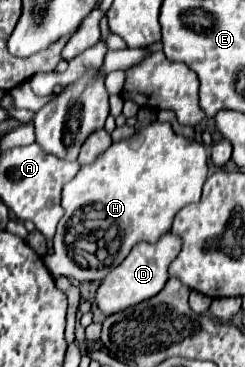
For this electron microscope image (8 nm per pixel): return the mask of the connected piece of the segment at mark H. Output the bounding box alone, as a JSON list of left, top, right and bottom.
[44,121,208,281]

